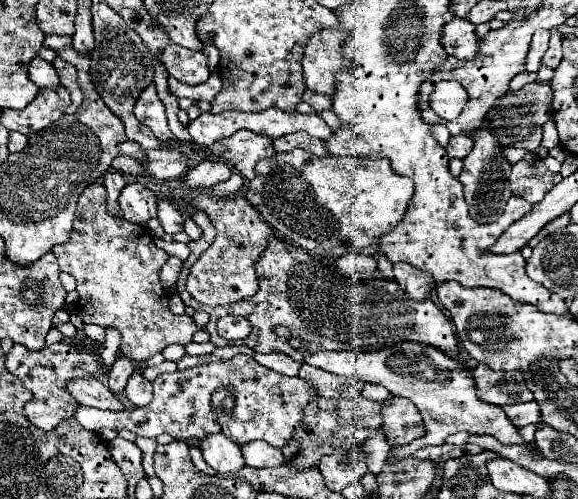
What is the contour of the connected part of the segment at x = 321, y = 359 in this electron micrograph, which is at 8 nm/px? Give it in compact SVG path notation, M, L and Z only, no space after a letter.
M402 342L402 344L382 348L378 352L356 352L356 350L314 352L314 354L306 354L304 362L338 376L354 378L358 382L380 384L392 396L408 398L422 412L422 418L426 424L426 436L414 440L414 444L406 444L406 448L392 448L390 456L408 456L410 450L442 444L446 436L460 430L494 434L494 438L498 438L502 444L524 442L522 436L518 434L518 428L510 424L502 408L478 400L472 372L462 364L458 364L456 360L450 360L450 356L446 356L444 352L438 352L436 348L414 344L414 342Z

